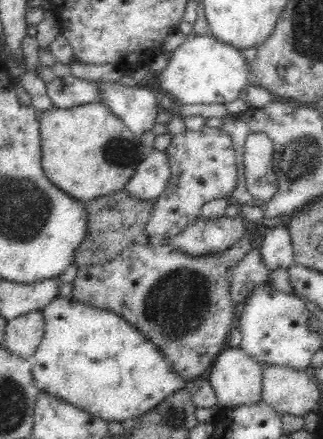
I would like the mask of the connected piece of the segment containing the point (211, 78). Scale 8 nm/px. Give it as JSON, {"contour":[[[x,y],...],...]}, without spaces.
{"contour":[[[192,35],[173,50],[165,68],[159,73],[159,87],[167,96],[181,104],[223,104],[239,97],[245,86],[252,83],[248,63],[239,50],[217,41],[212,35]]]}

